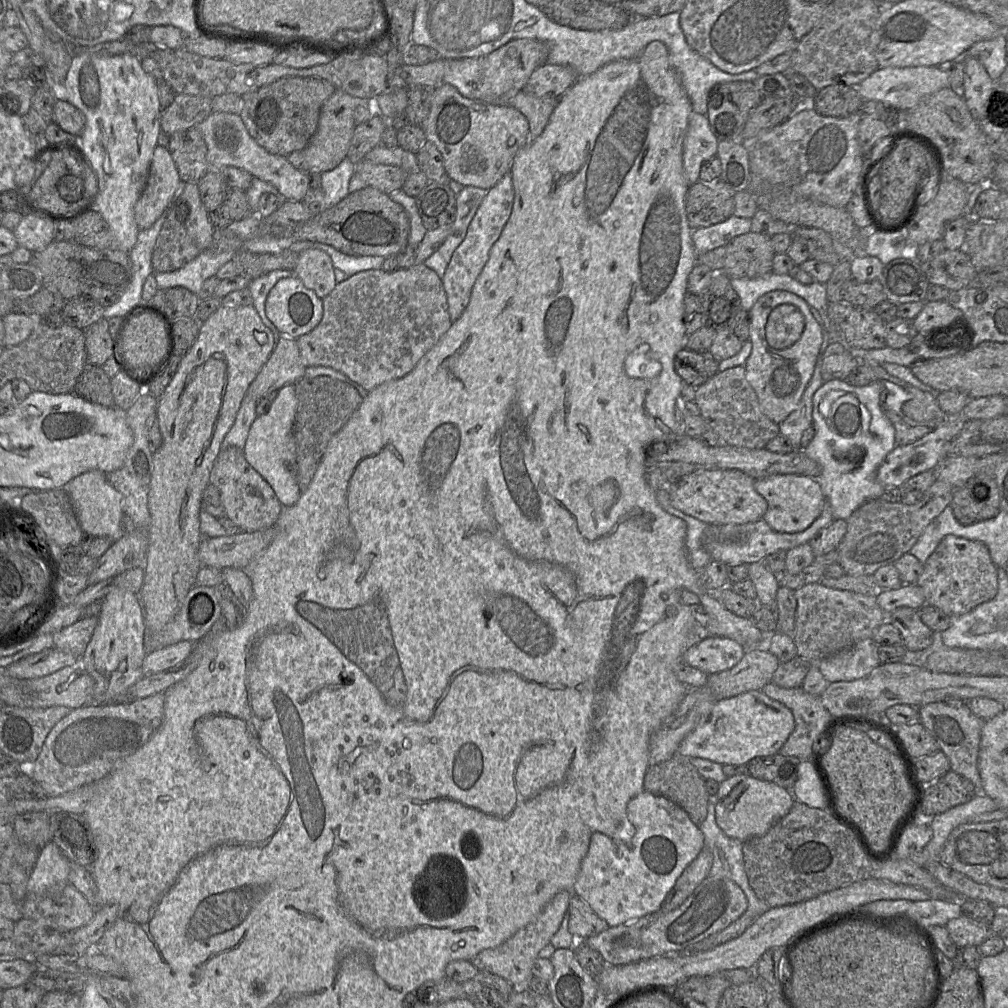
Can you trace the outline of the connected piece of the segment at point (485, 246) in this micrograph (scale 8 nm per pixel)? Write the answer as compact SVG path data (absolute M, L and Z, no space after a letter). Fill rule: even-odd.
M506 173L500 181L488 190L467 229L466 236L453 252L442 279L448 303L448 313L452 322L460 318L469 304L475 280L489 258L489 251L499 238L512 211L514 191L511 173Z

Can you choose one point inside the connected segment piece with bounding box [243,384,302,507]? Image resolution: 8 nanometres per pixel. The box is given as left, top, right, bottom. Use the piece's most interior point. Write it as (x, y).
(270, 448)

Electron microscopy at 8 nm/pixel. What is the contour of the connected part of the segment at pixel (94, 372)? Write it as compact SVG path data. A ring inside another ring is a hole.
M87 363L80 375L74 391L84 399L105 407L113 407L111 378L97 365Z

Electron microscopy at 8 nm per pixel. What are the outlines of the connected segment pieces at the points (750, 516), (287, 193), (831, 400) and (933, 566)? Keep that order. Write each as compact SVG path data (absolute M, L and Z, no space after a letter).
M698 470L675 481L668 492L674 508L707 524L745 524L763 519L768 508L767 501L756 491L754 482L754 478L739 470Z
M212 112L197 125L207 146L207 161L211 169L233 166L247 171L253 178L272 184L286 200L302 201L309 189L308 172L294 168L287 156L274 155L258 145L250 136L240 115Z
M830 380L813 396L812 418L815 435L806 449L806 455L821 467L821 473L813 478L820 485L833 518L847 520L864 503L880 499L884 487L878 482L876 472L886 456L895 448L895 430L880 408L880 385L876 382L855 387L845 380Z
M948 535L927 559L915 584L922 588L927 605L956 617L996 596L999 587L998 567L991 560L989 550L983 543Z

